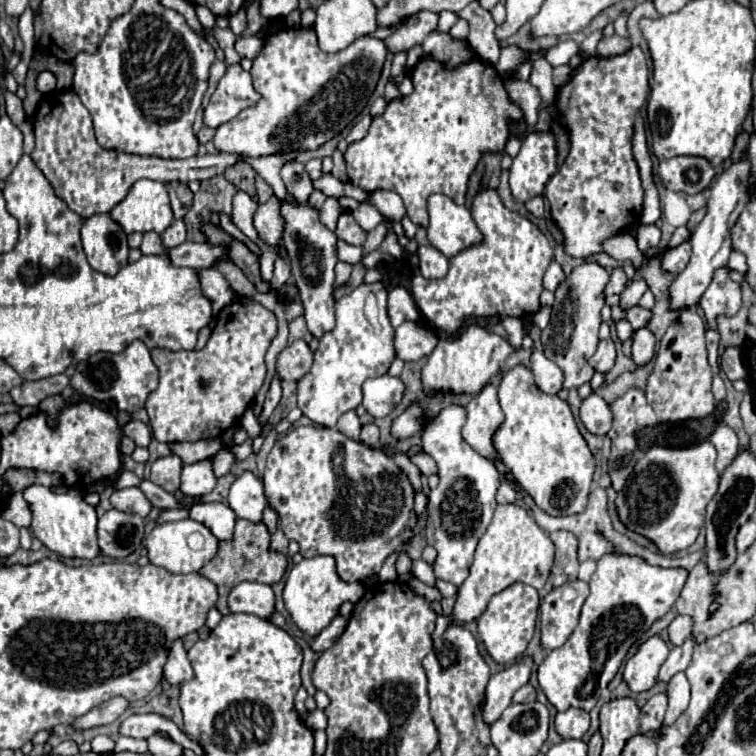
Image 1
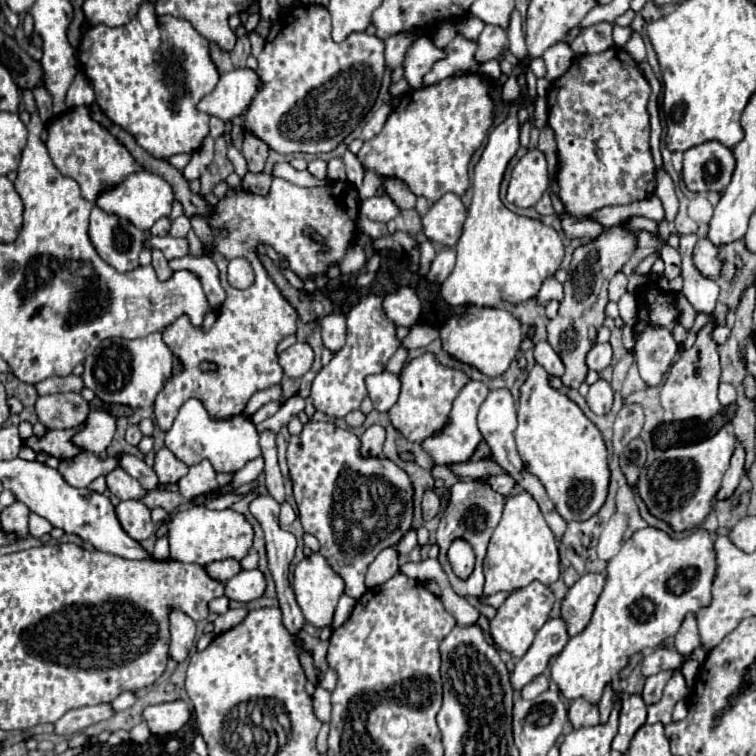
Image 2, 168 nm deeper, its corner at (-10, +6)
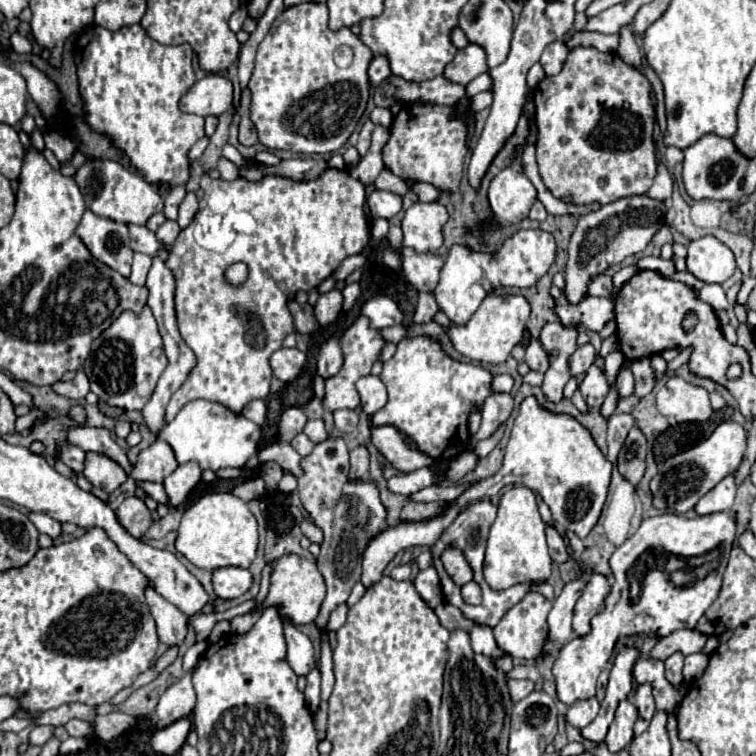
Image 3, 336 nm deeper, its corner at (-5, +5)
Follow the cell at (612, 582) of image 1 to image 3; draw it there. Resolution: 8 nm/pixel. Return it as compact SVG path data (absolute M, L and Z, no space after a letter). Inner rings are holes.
M719 511L695 519L687 519L675 513L663 513L649 519L643 519L641 527L633 537L629 537L611 557L611 569L615 575L615 583L605 601L605 609L593 617L591 633L585 637L577 637L569 641L561 651L553 665L553 675L557 683L557 697L561 703L571 705L579 699L591 699L595 695L595 681L607 665L615 643L619 637L627 637L633 633L647 635L657 633L659 637L667 637L677 629L693 629L699 617L707 611L707 607L717 599L721 591L721 575L729 561L729 551L733 549L735 535L735 511Z

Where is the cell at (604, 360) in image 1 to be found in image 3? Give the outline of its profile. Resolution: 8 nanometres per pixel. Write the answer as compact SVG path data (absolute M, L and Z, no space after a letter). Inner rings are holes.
M591 343L579 347L571 359L569 359L569 373L575 377L575 375L583 375L585 369L589 369L589 365L595 361L595 349Z

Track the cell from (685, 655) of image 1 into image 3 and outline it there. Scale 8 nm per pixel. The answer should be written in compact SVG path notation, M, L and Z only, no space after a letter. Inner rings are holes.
M641 685L635 693L635 707L639 711L639 717L649 721L653 715L655 715L655 701L653 701L653 695L651 695L651 685Z

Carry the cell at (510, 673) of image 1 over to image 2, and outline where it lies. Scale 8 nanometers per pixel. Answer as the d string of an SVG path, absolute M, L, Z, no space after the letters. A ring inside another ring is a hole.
M562 618L548 620L536 634L530 650L516 662L514 670L510 672L512 688L522 690L528 682L540 676L546 670L550 658L562 652L566 642L568 642L568 632L564 620Z

